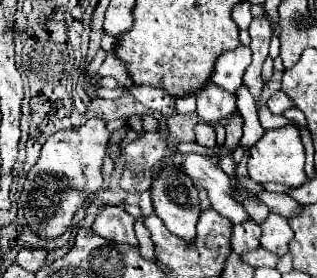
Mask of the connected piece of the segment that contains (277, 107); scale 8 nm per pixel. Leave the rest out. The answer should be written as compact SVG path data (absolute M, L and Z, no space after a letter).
M277 91L277 93L273 93L271 99L267 101L267 107L269 107L269 111L271 111L273 115L283 115L287 109L293 109L295 103L293 103L283 91Z

